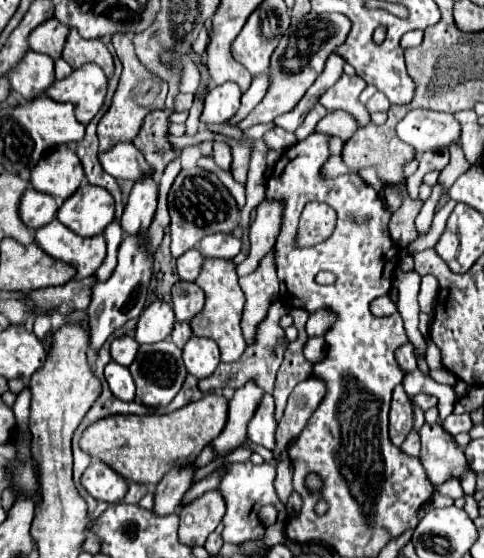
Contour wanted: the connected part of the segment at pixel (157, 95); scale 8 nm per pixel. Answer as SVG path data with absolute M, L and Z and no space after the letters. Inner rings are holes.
M114 34L112 36L112 46L122 62L122 74L120 74L120 82L118 88L114 92L112 104L108 108L108 112L100 118L98 122L98 138L100 138L100 148L108 150L112 148L116 142L132 142L132 138L138 134L142 120L148 112L156 110L156 108L164 108L164 98L168 92L168 86L164 80L160 80L158 76L154 76L152 72L148 72L134 54L134 44L126 34Z

